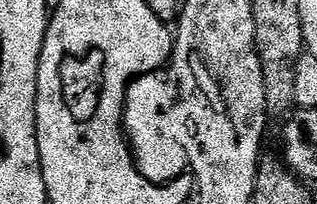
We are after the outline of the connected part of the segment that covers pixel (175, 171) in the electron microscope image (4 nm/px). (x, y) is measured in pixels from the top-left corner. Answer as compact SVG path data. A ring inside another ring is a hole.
M157 69L127 85L123 133L134 165L150 184L170 184L188 170L189 123L179 115L178 95L171 73Z

